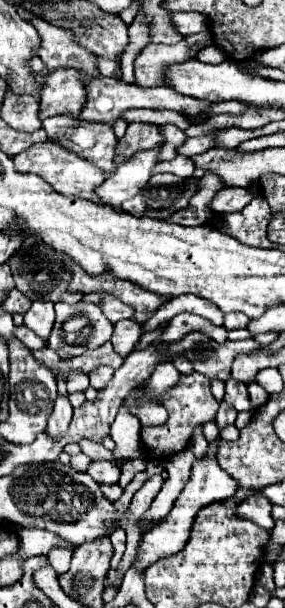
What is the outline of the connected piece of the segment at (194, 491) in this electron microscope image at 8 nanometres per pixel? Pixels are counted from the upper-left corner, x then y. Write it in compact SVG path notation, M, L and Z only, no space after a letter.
M213 440L207 448L207 454L199 460L193 462L193 470L191 470L191 476L189 476L189 482L185 484L183 492L177 496L175 504L173 504L173 510L167 514L167 518L163 518L157 526L153 526L151 530L143 532L141 540L139 540L139 546L137 546L137 560L135 560L135 568L137 570L145 570L149 568L151 564L155 564L157 560L161 558L167 558L167 556L173 556L177 554L185 544L187 544L187 538L189 538L189 530L191 530L191 524L193 524L193 518L195 514L199 512L199 508L207 506L207 504L213 504L215 500L225 500L229 496L233 496L237 490L235 486L235 480L219 466L217 462L217 440Z

